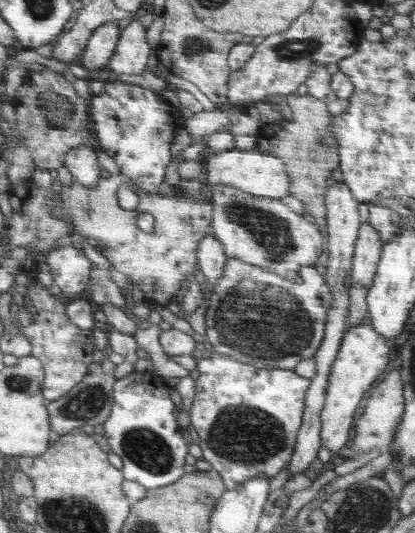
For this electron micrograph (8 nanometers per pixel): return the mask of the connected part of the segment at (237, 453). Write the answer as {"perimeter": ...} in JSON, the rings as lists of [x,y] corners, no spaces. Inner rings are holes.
{"perimeter":[[[213,353],[210,357],[197,357],[197,371],[199,377],[195,378],[195,395],[190,414],[190,424],[193,425],[195,433],[199,436],[201,443],[199,446],[202,449],[203,459],[212,465],[213,470],[217,470],[223,476],[223,483],[226,484],[227,490],[235,489],[237,486],[243,485],[255,476],[263,476],[270,480],[281,471],[281,468],[290,463],[290,459],[294,455],[294,450],[297,448],[298,431],[301,429],[302,415],[305,407],[304,399],[306,389],[310,386],[310,379],[301,377],[295,374],[293,369],[287,370],[268,370],[253,367],[251,364],[243,363],[242,360],[233,359],[228,355],[219,355]]]}

